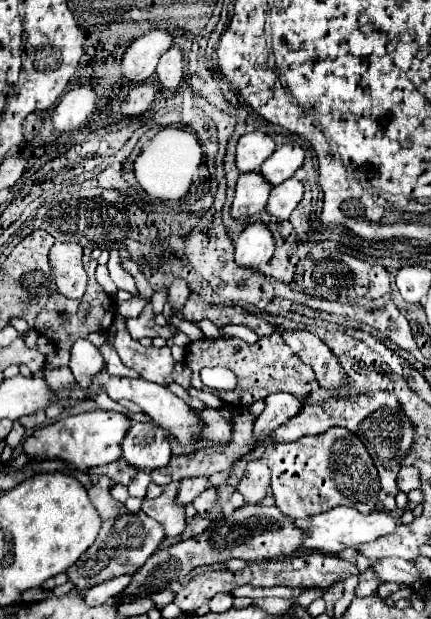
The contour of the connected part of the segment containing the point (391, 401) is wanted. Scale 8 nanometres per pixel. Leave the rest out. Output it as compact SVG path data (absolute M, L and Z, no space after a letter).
M378 391L376 395L360 395L352 399L330 399L322 405L302 405L300 413L292 417L288 423L280 425L276 431L270 433L270 439L274 441L296 441L304 435L320 435L328 431L330 427L346 427L352 433L358 433L358 427L364 423L364 447L368 449L378 475L380 475L380 485L384 495L398 495L396 487L396 473L402 467L404 455L410 451L414 429L404 411L400 409L398 401L394 395Z

